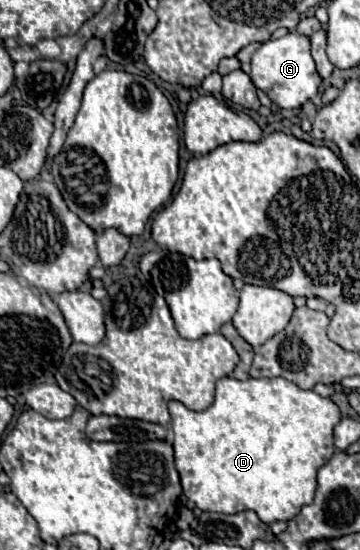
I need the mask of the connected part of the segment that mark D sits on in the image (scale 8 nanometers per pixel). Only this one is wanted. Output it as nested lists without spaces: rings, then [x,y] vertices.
[[[220,378],[216,384],[216,398],[212,402],[210,408],[202,410],[202,412],[194,412],[188,410],[182,402],[170,400],[168,402],[168,410],[172,416],[172,430],[174,430],[174,464],[178,468],[180,480],[182,480],[182,490],[184,494],[204,512],[224,512],[224,514],[238,514],[244,510],[254,510],[258,514],[258,518],[266,524],[276,522],[276,520],[292,520],[302,506],[310,504],[314,500],[314,492],[316,492],[316,472],[320,466],[324,466],[332,454],[334,454],[334,438],[332,438],[332,430],[334,426],[340,422],[340,410],[338,406],[330,400],[324,398],[312,390],[302,390],[296,384],[282,380],[282,378],[248,378],[248,380],[236,380],[236,378]]]

